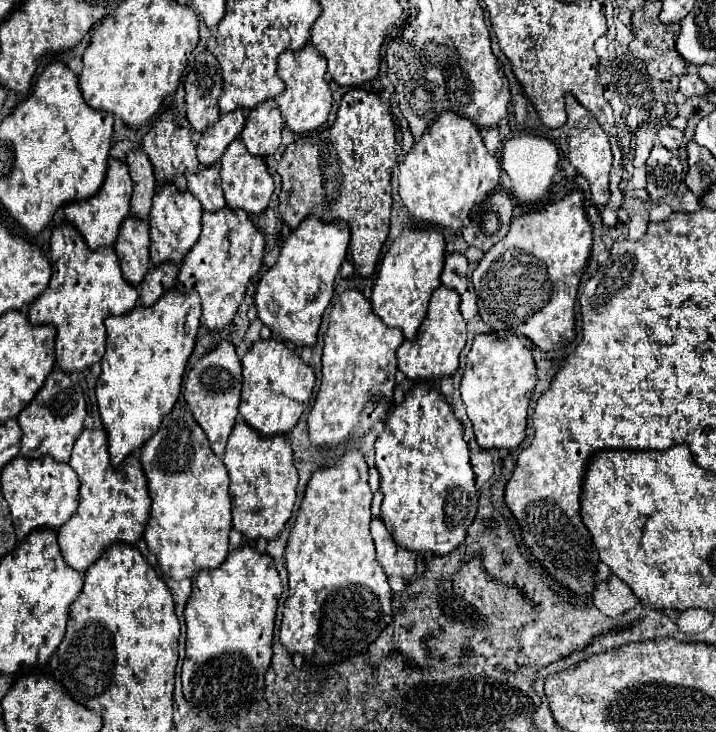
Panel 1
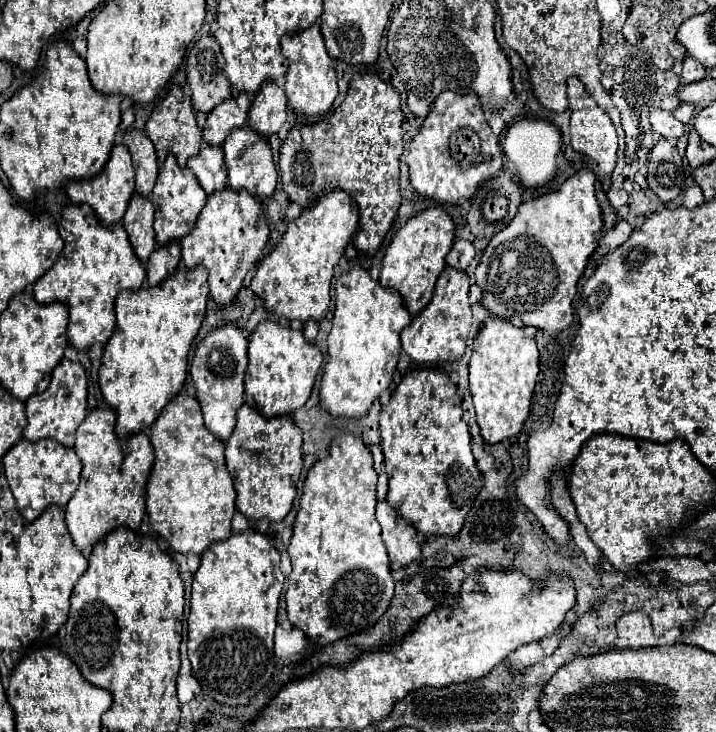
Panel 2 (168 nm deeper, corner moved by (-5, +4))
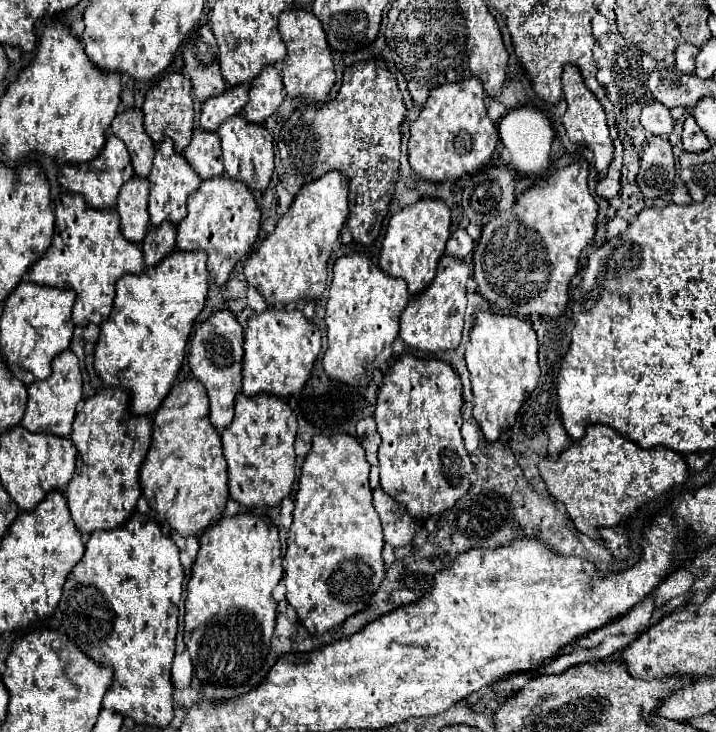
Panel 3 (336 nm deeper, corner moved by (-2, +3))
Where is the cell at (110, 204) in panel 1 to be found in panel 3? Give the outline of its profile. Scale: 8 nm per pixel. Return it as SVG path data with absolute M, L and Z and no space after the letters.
M110 135L106 139L106 145L102 149L102 153L84 165L64 165L58 173L58 181L62 185L64 191L68 193L78 193L86 199L86 203L94 209L114 209L116 207L116 197L120 193L120 187L134 175L132 165L130 165L130 155L128 149L124 145L124 141L120 141L118 137Z

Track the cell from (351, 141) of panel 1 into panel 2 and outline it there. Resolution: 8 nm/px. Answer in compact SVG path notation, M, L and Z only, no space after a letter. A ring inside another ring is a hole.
M361 74L351 78L343 104L331 116L307 126L295 124L281 144L281 184L289 198L301 206L309 206L317 200L319 194L323 194L329 188L343 188L345 192L349 192L349 196L353 196L353 200L359 206L359 228L353 238L353 244L357 250L369 256L373 256L379 250L401 204L399 156L403 152L403 118L405 116L401 112L401 94L391 86L391 82L381 80L377 74ZM307 188L311 188L313 194L301 196L299 192Z

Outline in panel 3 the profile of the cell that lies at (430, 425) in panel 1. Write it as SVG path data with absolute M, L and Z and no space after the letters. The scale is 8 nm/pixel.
M402 355L378 391L374 419L382 445L378 449L380 485L402 503L414 519L442 517L472 485L474 465L460 435L462 383L446 361Z

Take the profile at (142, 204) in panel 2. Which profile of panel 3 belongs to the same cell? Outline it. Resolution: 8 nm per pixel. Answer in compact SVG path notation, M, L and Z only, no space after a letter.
M132 177L120 189L116 211L120 215L120 229L126 239L142 245L148 233L148 181Z

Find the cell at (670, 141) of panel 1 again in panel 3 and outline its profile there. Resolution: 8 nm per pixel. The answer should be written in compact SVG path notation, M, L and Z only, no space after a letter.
M662 103L646 105L640 113L640 123L646 131L650 131L652 135L658 135L662 139L668 139L668 135L674 129L674 119L672 119L668 107L664 107Z

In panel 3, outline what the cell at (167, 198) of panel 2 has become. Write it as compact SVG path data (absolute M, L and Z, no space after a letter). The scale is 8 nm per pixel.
M170 139L162 141L156 147L156 157L154 157L154 167L148 177L150 181L150 203L148 203L148 215L150 215L150 225L158 227L162 221L170 221L172 225L178 225L186 217L186 201L188 197L200 187L200 177L190 169L188 161L184 155L174 151L174 145Z

